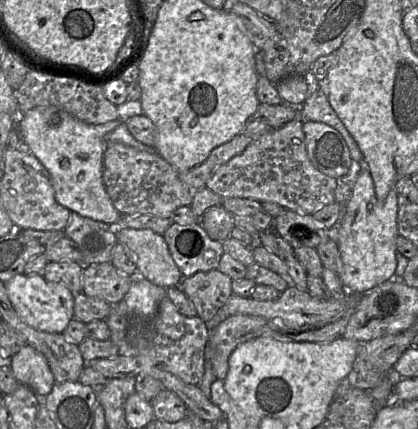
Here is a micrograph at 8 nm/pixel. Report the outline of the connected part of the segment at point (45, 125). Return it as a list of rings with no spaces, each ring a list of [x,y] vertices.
[[[36,107],[17,118],[16,128],[30,152],[46,169],[55,191],[55,199],[60,205],[81,216],[118,227],[122,215],[107,194],[102,173],[108,145],[106,135],[121,122],[117,119],[93,125],[56,107]]]

